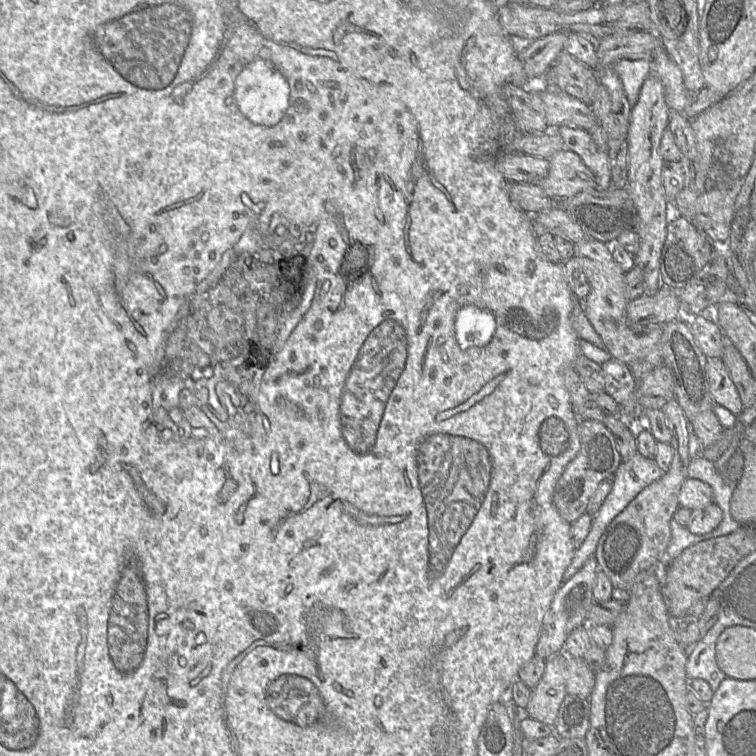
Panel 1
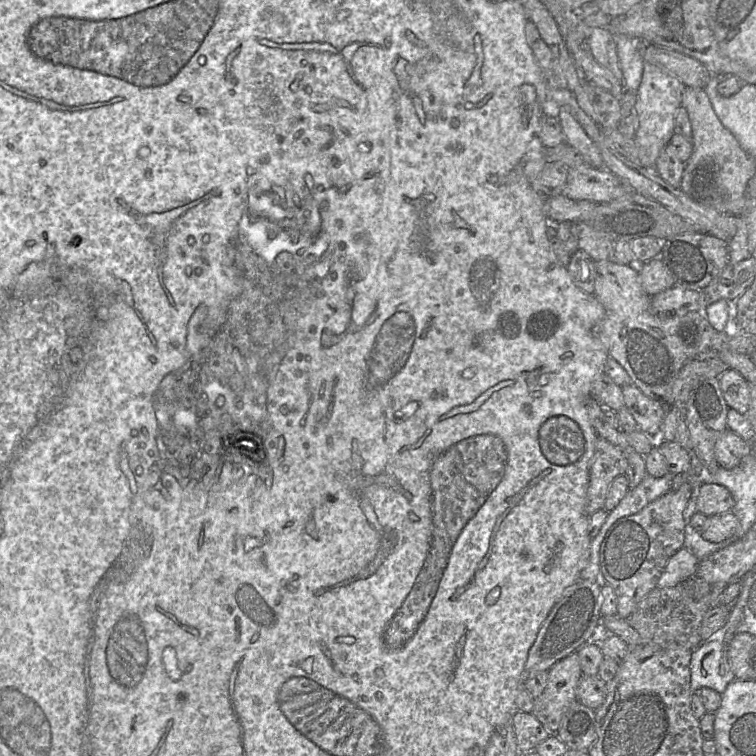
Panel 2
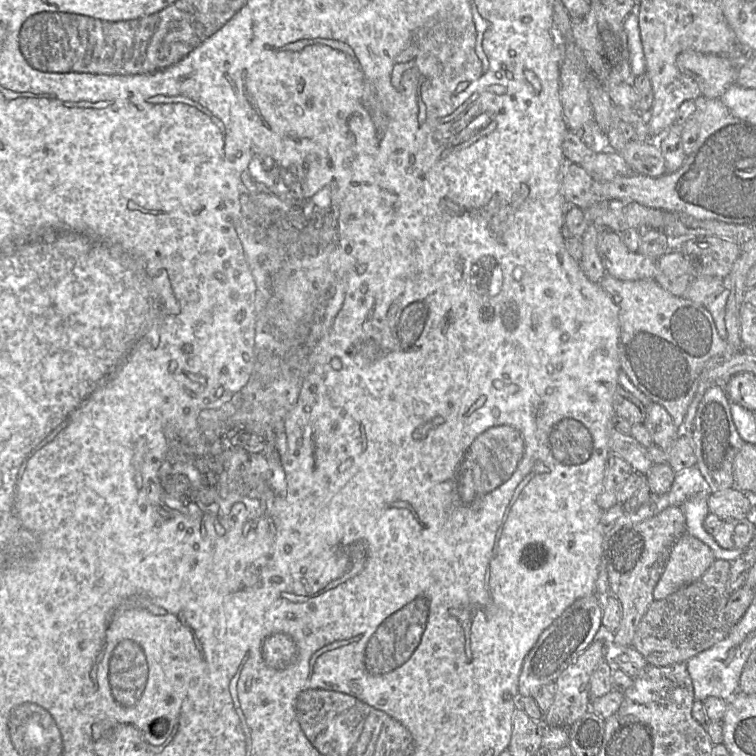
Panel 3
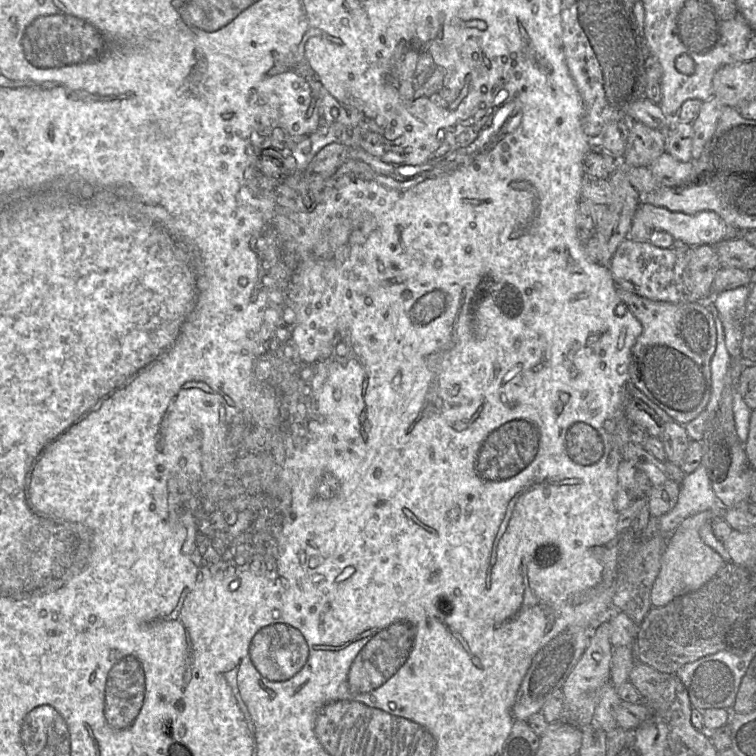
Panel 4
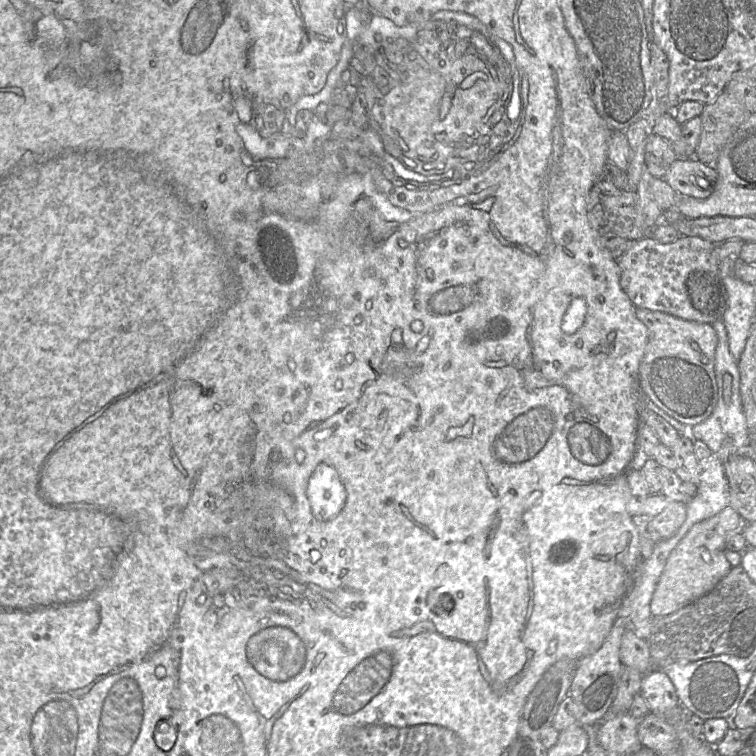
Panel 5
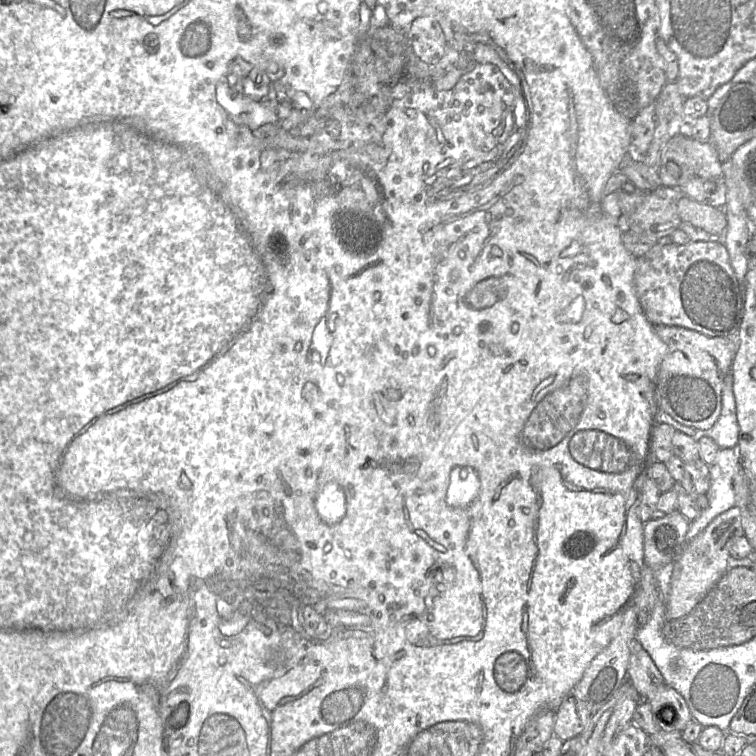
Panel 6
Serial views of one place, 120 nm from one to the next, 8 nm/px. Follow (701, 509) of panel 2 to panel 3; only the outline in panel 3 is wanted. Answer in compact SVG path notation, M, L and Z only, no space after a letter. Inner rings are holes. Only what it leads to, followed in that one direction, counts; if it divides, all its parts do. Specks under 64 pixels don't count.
M736 487L710 493L707 504L710 513L722 521L744 519L753 509L753 501L749 495Z

